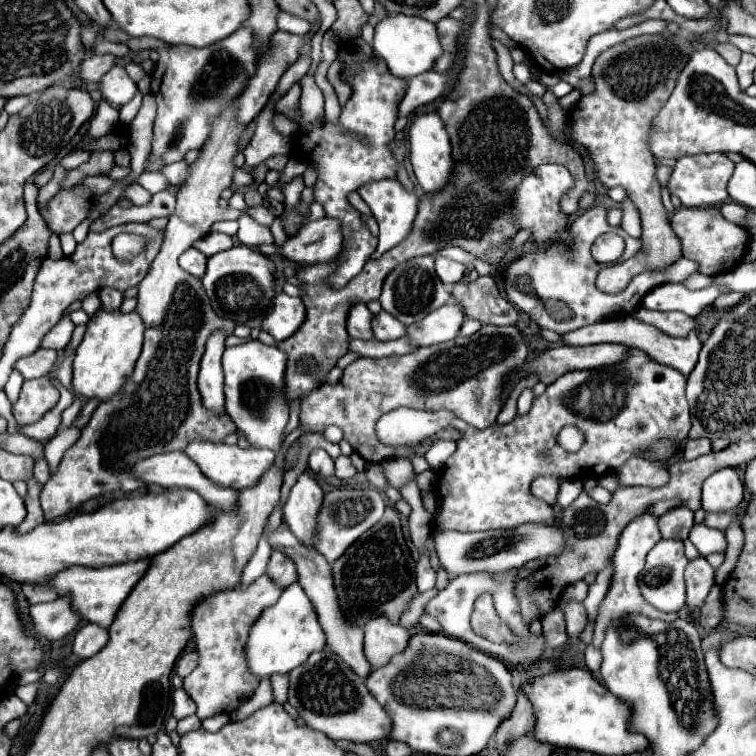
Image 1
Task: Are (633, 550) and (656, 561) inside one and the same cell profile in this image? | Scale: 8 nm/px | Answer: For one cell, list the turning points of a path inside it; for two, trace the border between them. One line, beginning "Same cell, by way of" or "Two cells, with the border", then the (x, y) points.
Two cells, with the border (662, 539), (647, 554), (645, 567), (638, 577), (639, 588), (643, 593), (644, 599), (655, 608), (668, 613), (681, 613)

